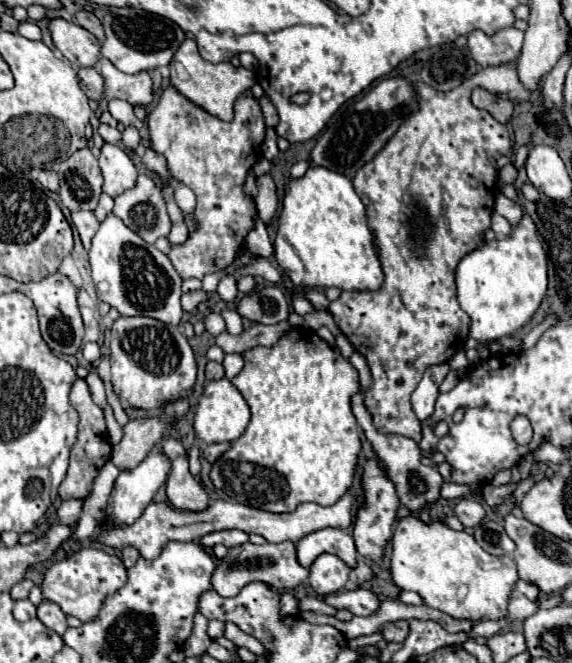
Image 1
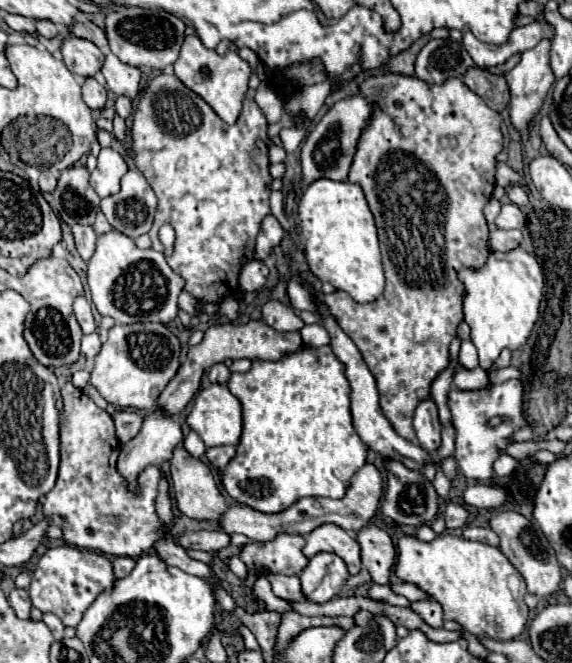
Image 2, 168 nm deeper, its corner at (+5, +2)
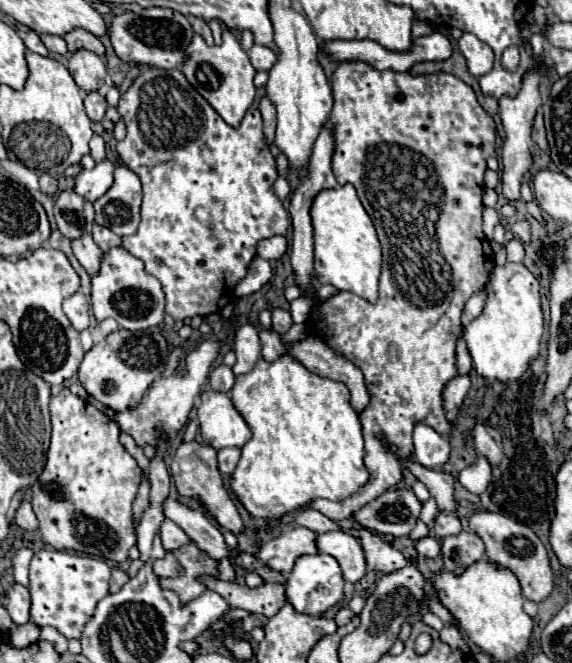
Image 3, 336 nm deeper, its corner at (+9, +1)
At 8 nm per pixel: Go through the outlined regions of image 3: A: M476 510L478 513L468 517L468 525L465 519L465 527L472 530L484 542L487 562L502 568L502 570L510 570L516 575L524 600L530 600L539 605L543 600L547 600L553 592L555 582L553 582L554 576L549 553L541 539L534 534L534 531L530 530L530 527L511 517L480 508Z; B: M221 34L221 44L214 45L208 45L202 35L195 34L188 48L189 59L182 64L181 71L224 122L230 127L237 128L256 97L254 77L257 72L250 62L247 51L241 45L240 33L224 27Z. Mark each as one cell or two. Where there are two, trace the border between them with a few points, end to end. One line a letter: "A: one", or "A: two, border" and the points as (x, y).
A: one
B: one

